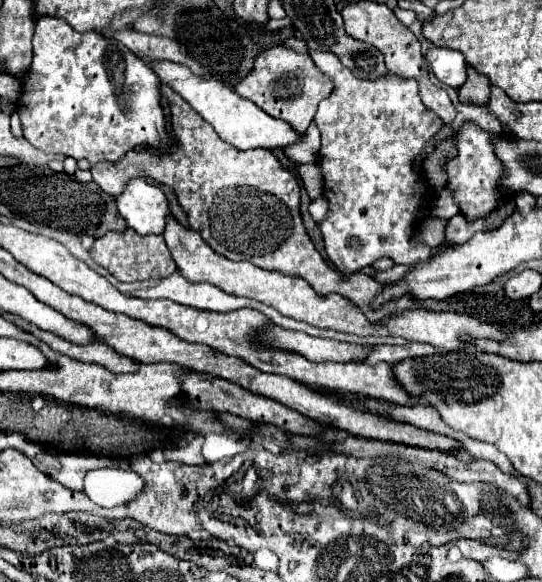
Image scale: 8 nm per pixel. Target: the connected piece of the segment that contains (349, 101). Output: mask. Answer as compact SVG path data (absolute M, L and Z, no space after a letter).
M309 49L309 57L327 77L335 81L335 91L319 103L313 119L321 131L319 167L323 177L323 197L329 203L329 213L317 223L327 257L345 275L355 273L381 257L393 259L395 265L427 261L433 255L433 249L425 243L411 243L417 227L417 213L427 205L431 195L427 179L415 171L415 161L425 161L435 151L435 135L443 127L443 121L423 105L417 81L413 79L397 75L381 77L377 81L357 79L341 65L337 55Z

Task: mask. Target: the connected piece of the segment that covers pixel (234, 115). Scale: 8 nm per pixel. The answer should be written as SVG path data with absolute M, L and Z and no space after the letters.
M161 61L161 63L153 63L151 67L163 83L167 83L175 93L179 93L207 123L213 125L213 129L217 131L217 135L221 139L225 139L227 143L231 143L233 147L237 147L241 151L257 149L257 147L281 149L281 147L287 147L289 143L295 143L301 139L301 135L293 133L289 123L281 121L281 119L273 119L271 115L261 111L255 103L239 97L233 89L225 87L225 83L221 83L219 79L201 79L201 77L193 75L189 71L189 67L183 67L177 63Z

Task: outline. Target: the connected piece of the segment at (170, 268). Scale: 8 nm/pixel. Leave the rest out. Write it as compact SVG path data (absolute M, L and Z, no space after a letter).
M127 229L123 233L109 231L107 235L103 235L101 239L95 241L95 245L91 249L91 257L119 281L163 279L163 277L167 277L167 275L177 271L163 237L159 237L159 235L141 237L133 229Z

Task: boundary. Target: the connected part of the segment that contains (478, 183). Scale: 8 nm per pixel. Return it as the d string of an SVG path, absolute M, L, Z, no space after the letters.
M465 123L455 137L457 137L459 153L445 165L445 169L449 173L447 187L453 189L455 199L461 207L461 213L469 221L473 221L477 217L489 215L503 201L503 193L499 189L499 179L503 175L503 167L493 153L493 143L491 143L493 133L479 129L475 123Z

